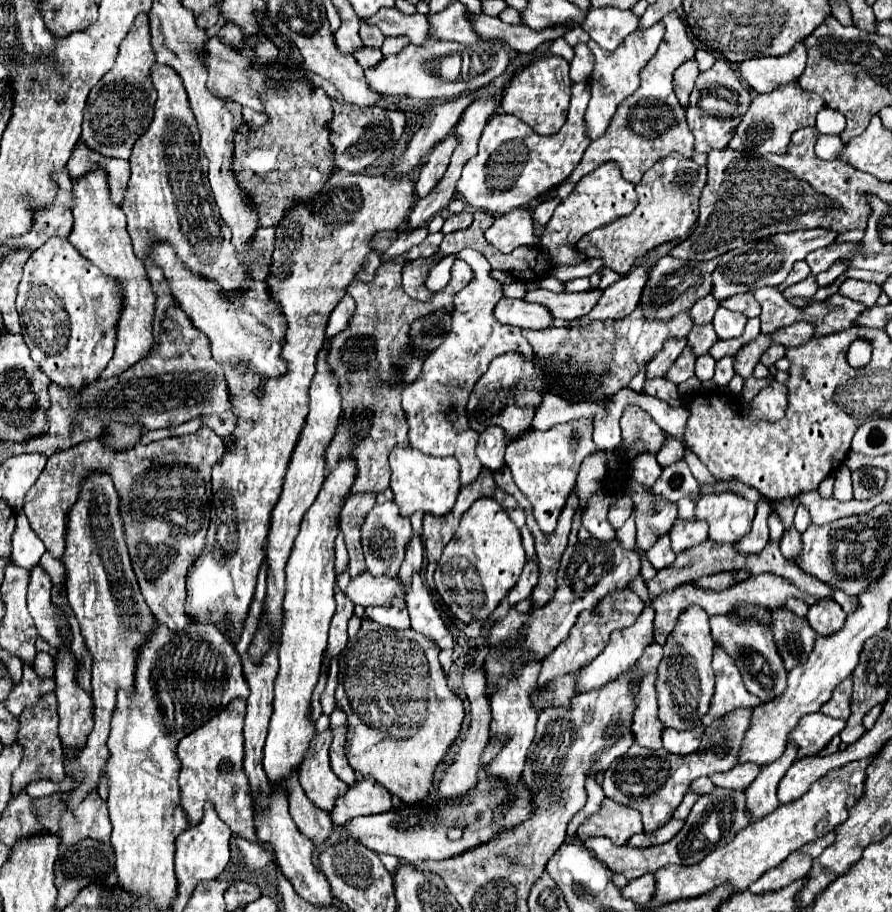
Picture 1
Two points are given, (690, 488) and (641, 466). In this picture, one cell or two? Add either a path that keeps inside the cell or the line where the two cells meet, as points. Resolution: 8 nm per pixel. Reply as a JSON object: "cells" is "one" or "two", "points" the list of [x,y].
{"cells":"two","points":[[649,488],[652,487],[652,485],[654,485],[654,483],[658,480],[658,477],[660,477],[660,473],[662,473],[663,468]]}

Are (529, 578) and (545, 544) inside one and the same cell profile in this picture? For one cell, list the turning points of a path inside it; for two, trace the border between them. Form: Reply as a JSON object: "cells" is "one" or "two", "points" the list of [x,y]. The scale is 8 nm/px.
{"cells":"two","points":[[531,597],[533,590],[535,589],[535,586],[538,584],[539,581],[539,565],[537,564],[537,562]]}

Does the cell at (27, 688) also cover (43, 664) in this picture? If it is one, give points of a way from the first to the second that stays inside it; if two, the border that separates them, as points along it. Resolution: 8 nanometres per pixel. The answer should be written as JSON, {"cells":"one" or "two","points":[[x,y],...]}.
{"cells":"two","points":[[33,664],[34,669],[42,677],[51,677],[54,675]]}

